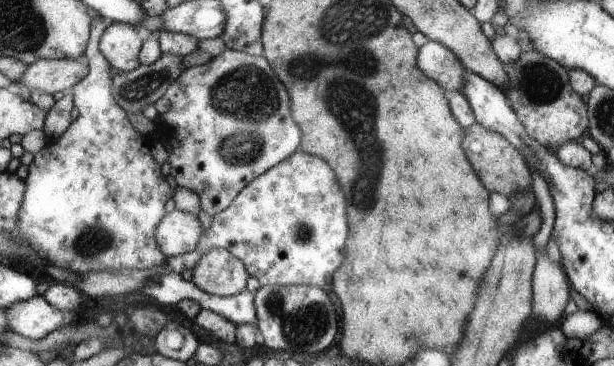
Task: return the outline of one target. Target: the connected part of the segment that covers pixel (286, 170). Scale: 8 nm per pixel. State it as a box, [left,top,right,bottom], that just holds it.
[167,150,347,290]

